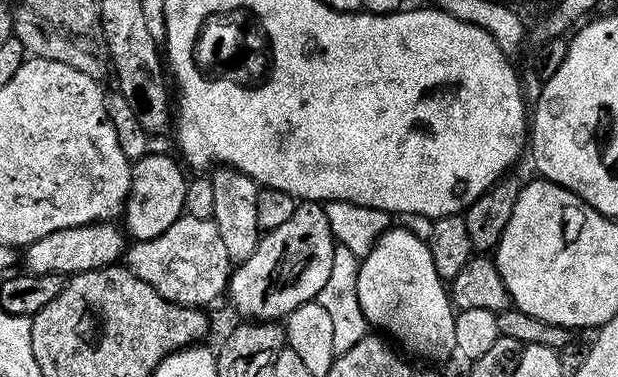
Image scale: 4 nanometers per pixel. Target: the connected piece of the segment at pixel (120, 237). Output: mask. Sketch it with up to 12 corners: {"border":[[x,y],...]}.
{"border":[[114,222],[61,229],[26,248],[33,275],[114,267],[129,247]]}

